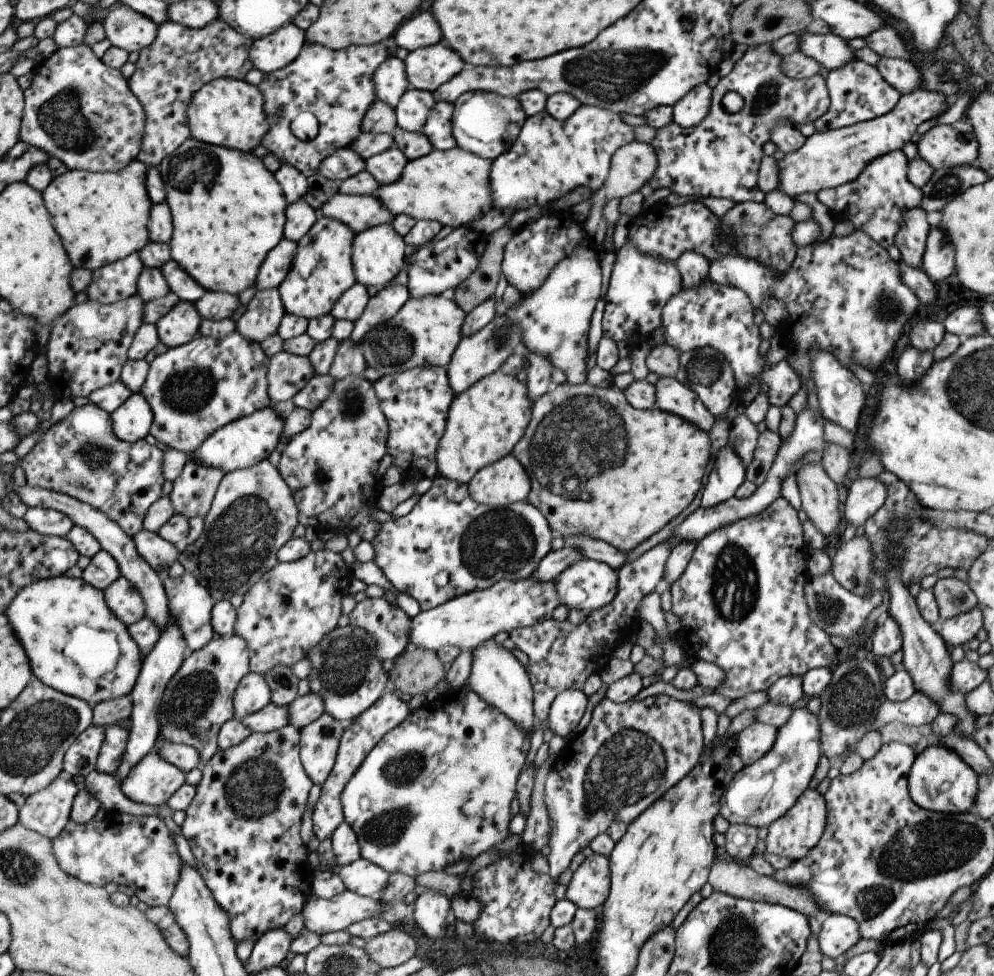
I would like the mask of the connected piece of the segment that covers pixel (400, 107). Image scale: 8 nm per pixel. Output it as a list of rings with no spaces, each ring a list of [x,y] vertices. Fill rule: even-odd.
[[[407,88],[393,109],[396,126],[410,133],[421,132],[436,101],[429,91]]]

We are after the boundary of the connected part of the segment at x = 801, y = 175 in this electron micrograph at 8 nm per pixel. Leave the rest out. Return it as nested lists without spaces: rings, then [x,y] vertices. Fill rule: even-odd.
[[[917,88],[905,95],[901,94],[897,104],[888,113],[877,118],[822,133],[812,133],[801,148],[784,154],[777,162],[777,189],[794,200],[795,195],[803,192],[816,193],[821,189],[851,183],[869,162],[888,152],[899,151],[905,142],[910,142],[917,126],[945,112],[949,107],[949,100],[942,93]]]

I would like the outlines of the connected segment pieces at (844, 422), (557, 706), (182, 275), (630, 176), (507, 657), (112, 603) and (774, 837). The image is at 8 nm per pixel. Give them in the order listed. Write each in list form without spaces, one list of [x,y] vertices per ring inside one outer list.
[[[814,349],[808,353],[810,358],[810,369],[812,379],[816,386],[816,396],[819,411],[825,420],[839,424],[841,428],[853,434],[861,416],[863,402],[865,402],[865,388],[863,384],[849,371],[847,367],[842,367],[838,360],[828,352]]]
[[[567,689],[557,694],[547,715],[547,726],[554,735],[564,738],[577,726],[587,698],[581,689]]]
[[[169,259],[159,270],[170,291],[175,293],[181,301],[193,304],[204,295],[206,290],[198,282],[195,282],[173,259]]]
[[[633,140],[629,144],[623,145],[621,148],[615,150],[615,152],[612,152],[609,170],[603,186],[596,193],[591,193],[588,198],[590,208],[588,217],[583,222],[587,238],[591,239],[595,245],[603,244],[607,225],[606,220],[603,218],[602,210],[606,202],[613,199],[619,201],[621,197],[627,196],[631,192],[637,192],[641,186],[647,184],[648,180],[653,176],[655,169],[656,156],[650,144]]]
[[[487,639],[473,647],[470,652],[471,664],[466,687],[471,689],[481,700],[484,700],[501,714],[510,718],[514,725],[521,727],[525,732],[533,731],[532,688],[528,679],[528,672],[513,657],[510,650]]]
[[[123,577],[102,590],[106,605],[126,627],[144,617],[144,604],[137,589]]]
[[[808,786],[803,794],[785,811],[785,814],[782,814],[767,827],[764,852],[788,858],[790,861],[804,857],[821,838],[826,827],[826,820],[826,802],[816,789]]]

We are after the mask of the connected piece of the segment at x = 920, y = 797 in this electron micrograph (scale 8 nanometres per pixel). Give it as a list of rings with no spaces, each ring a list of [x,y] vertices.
[[[937,743],[927,745],[915,755],[906,781],[909,796],[918,807],[938,813],[969,813],[972,812],[978,789],[977,777],[978,775],[959,758],[957,753]]]

